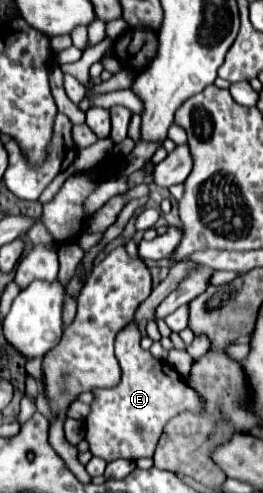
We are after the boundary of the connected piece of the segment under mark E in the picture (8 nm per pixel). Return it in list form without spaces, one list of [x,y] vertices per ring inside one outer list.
[[[127,325],[115,339],[115,357],[121,367],[121,381],[111,389],[95,389],[91,413],[85,419],[85,441],[95,457],[109,461],[153,457],[163,427],[179,413],[203,413],[203,397],[195,393],[183,377],[167,363],[155,359],[139,345],[137,325]]]

